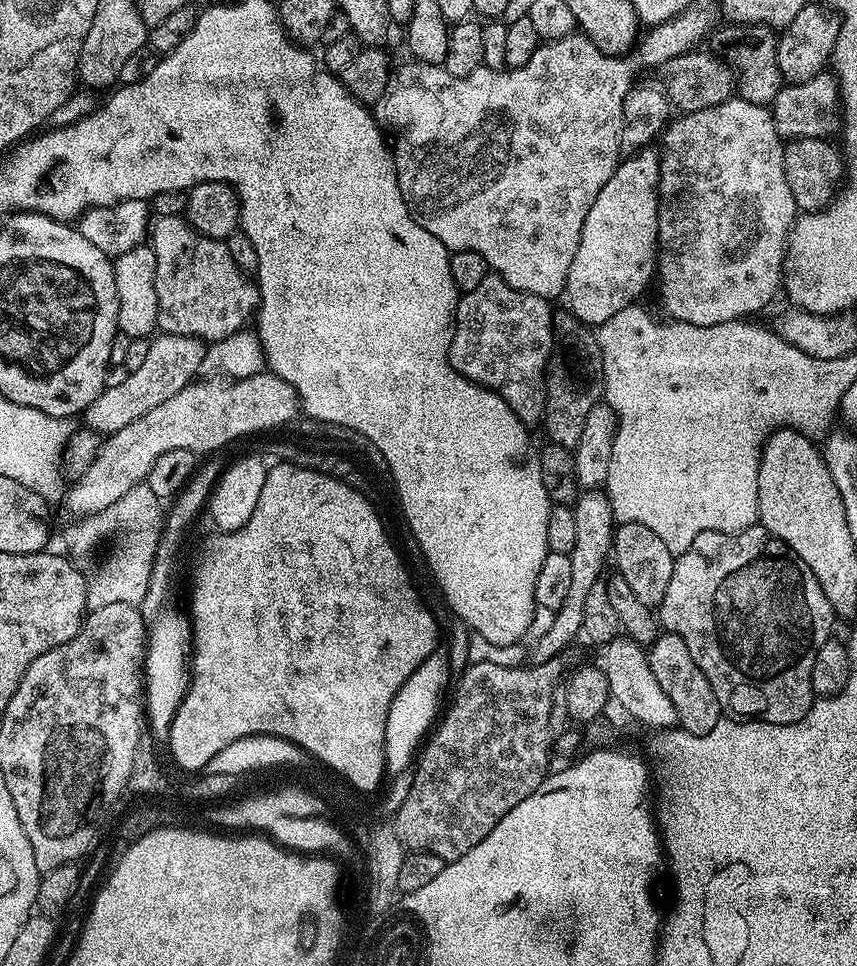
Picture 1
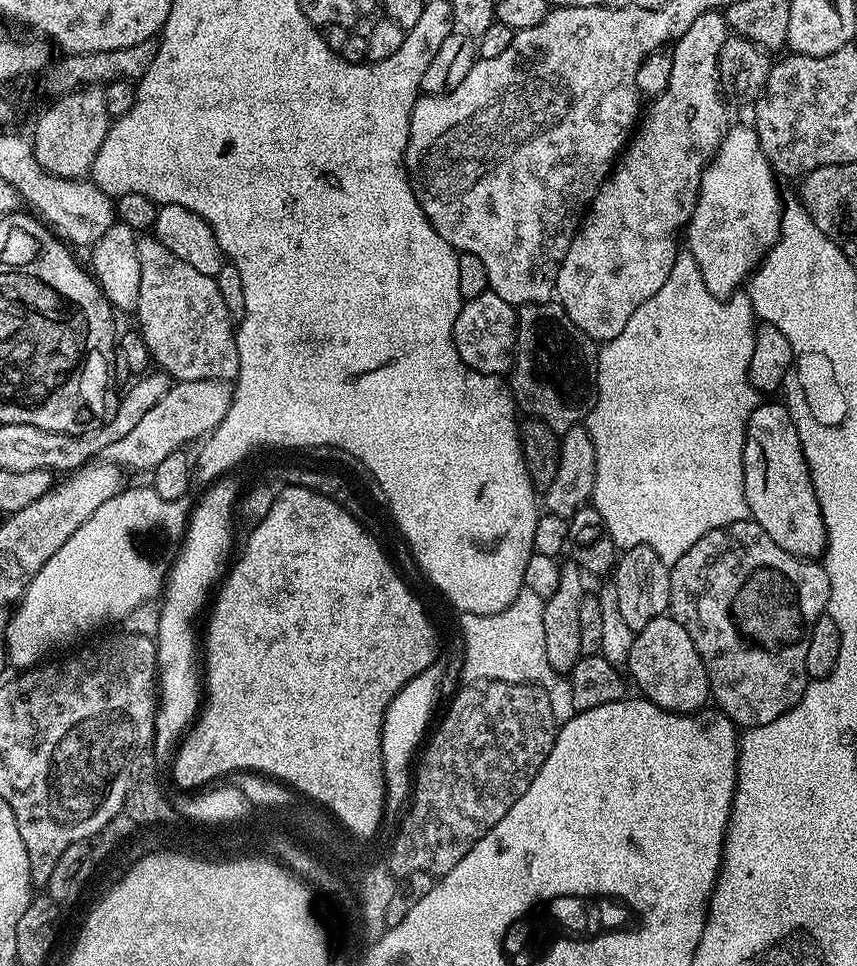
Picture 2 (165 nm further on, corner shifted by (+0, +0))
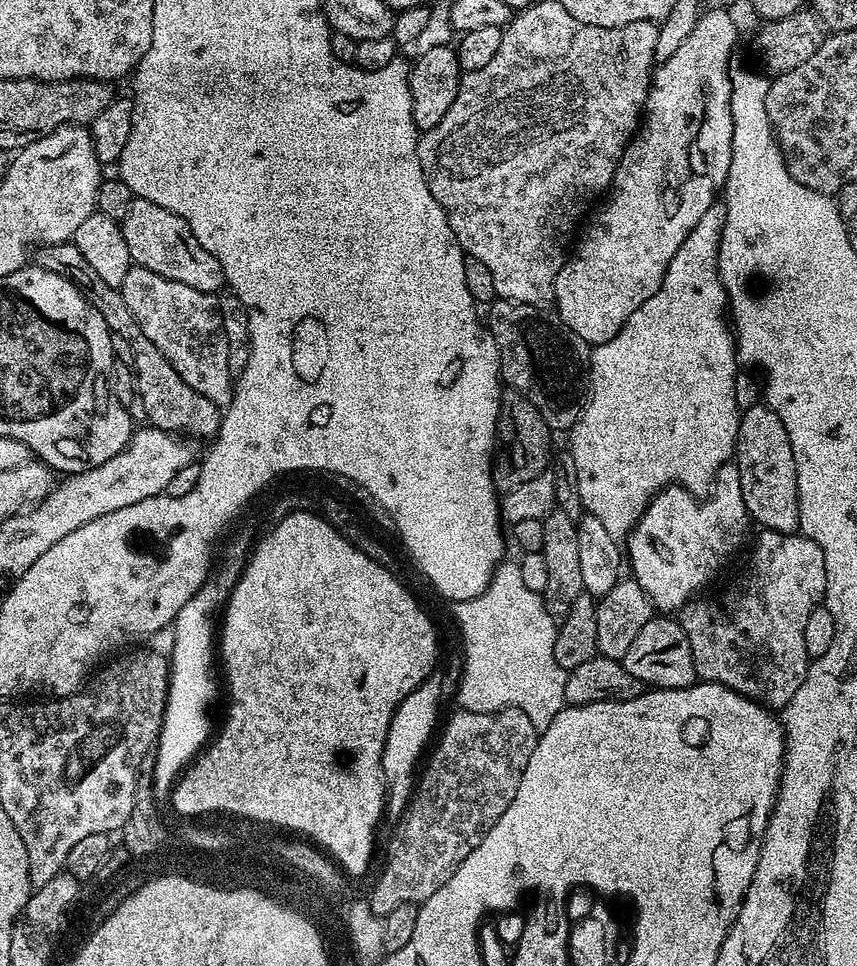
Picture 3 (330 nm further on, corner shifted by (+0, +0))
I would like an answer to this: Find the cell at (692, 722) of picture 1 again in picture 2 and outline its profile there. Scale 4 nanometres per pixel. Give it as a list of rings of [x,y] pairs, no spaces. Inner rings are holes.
[[[670,614],[651,620],[636,633],[630,646],[627,675],[641,688],[643,699],[668,712],[698,712],[709,703],[710,689],[706,666],[690,642],[690,634]]]

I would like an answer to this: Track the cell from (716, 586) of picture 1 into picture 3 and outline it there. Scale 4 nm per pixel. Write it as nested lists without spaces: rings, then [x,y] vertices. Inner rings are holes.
[[[790,532],[759,533],[748,560],[748,581],[737,592],[724,592],[717,600],[693,598],[680,609],[678,619],[694,654],[694,670],[701,681],[721,684],[769,710],[783,710],[806,678],[810,658],[802,639],[810,610],[821,607],[826,590],[826,558],[809,536]]]

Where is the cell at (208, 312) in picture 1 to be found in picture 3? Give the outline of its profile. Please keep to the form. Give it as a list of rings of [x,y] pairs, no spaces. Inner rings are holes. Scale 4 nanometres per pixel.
[[[135,266],[126,274],[126,278],[122,278],[119,290],[122,298],[126,298],[126,306],[130,306],[130,314],[138,318],[138,326],[142,326],[146,338],[150,338],[150,342],[154,342],[154,346],[158,346],[158,350],[162,350],[162,354],[170,358],[170,366],[178,370],[182,382],[186,382],[190,390],[202,394],[202,398],[210,398],[210,402],[227,406],[232,401],[234,377],[230,370],[226,330],[222,330],[219,299],[211,292],[194,290],[194,286],[162,278],[162,274],[154,274],[154,270]]]

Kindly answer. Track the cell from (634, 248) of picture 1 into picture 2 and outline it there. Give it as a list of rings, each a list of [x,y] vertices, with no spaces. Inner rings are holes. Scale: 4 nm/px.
[[[713,10],[702,14],[702,18],[698,18],[694,22],[694,26],[690,26],[690,30],[686,30],[686,34],[682,34],[680,39],[671,45],[670,86],[666,86],[663,94],[651,101],[652,109],[648,112],[648,120],[641,119],[639,121],[634,135],[629,139],[622,155],[619,157],[618,167],[604,181],[603,186],[600,187],[600,193],[594,197],[588,211],[584,213],[584,219],[580,222],[576,238],[570,242],[570,250],[566,250],[566,258],[562,258],[562,266],[558,270],[558,278],[556,279],[555,299],[566,310],[570,322],[574,322],[574,326],[578,326],[578,330],[582,330],[582,334],[586,334],[594,341],[603,342],[618,338],[618,334],[622,334],[622,330],[626,327],[626,322],[630,322],[630,314],[634,314],[634,310],[638,310],[638,306],[642,306],[642,302],[646,302],[649,298],[654,298],[654,294],[658,294],[658,290],[662,290],[662,285],[665,284],[666,278],[670,278],[670,270],[674,266],[678,255],[676,235],[679,232],[681,235],[682,229],[691,218],[692,211],[696,205],[696,191],[700,189],[700,175],[704,173],[704,168],[709,160],[716,155],[724,133],[730,127],[728,108],[724,105],[723,98],[720,97],[720,91],[722,91],[720,51],[729,39],[730,29],[728,23],[724,21],[723,11]]]

